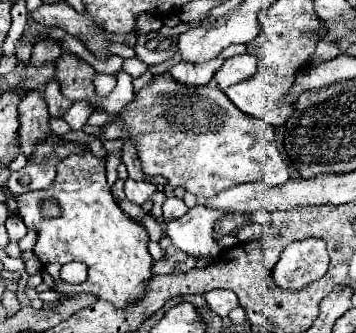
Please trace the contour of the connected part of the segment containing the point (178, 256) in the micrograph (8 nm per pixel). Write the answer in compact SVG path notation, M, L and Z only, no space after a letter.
M168 236L160 238L160 246L166 252L166 260L154 262L152 274L172 274L172 272L188 272L196 266L196 258L178 250Z

